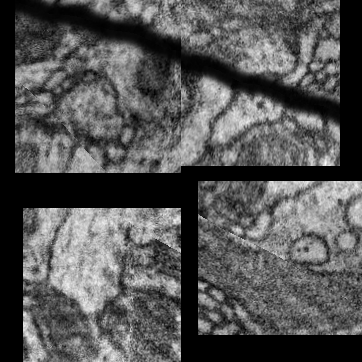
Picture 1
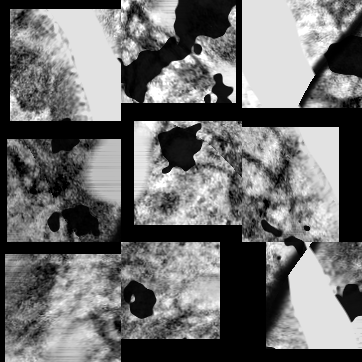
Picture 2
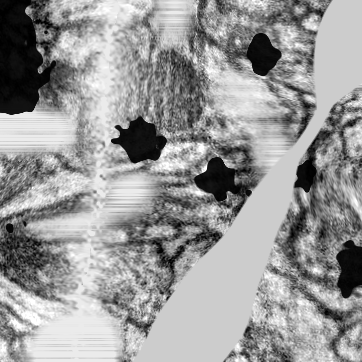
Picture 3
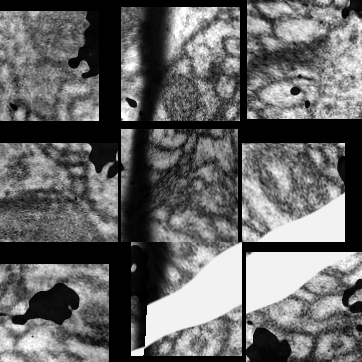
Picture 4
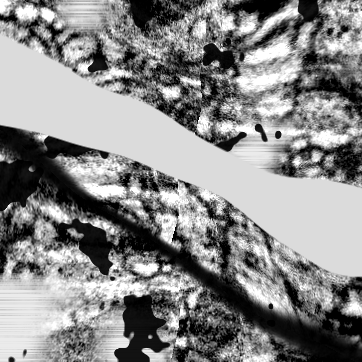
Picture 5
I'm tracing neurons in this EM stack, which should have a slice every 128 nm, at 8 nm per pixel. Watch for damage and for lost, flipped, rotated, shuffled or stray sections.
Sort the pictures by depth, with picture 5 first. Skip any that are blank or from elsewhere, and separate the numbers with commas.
5, 1, 2, 4, 3

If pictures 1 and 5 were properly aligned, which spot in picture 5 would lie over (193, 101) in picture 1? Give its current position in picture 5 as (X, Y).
(161, 192)

